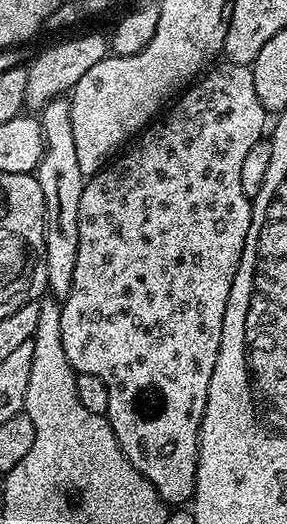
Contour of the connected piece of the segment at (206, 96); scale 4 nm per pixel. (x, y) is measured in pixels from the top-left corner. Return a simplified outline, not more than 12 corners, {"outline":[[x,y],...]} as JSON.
{"outline":[[189,84],[85,180],[62,348],[126,459],[196,490],[266,133]]}

